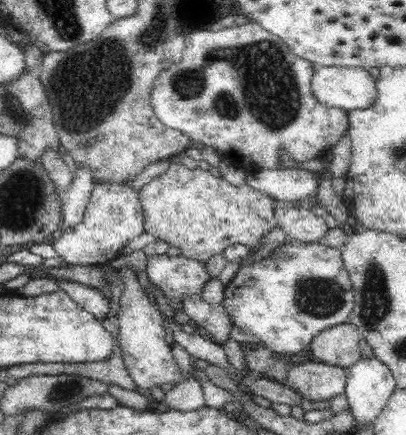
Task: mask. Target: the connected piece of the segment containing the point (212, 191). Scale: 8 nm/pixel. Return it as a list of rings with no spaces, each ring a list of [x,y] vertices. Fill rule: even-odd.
[[[171,163],[166,171],[154,176],[142,186],[138,194],[141,199],[144,232],[153,234],[156,241],[166,241],[170,247],[180,248],[185,258],[204,264],[234,245],[248,247],[247,254],[250,256],[257,253],[263,247],[265,236],[277,227],[274,199],[270,195],[248,185],[230,185],[222,176],[214,177],[210,171],[200,168],[190,170],[182,163]]]

